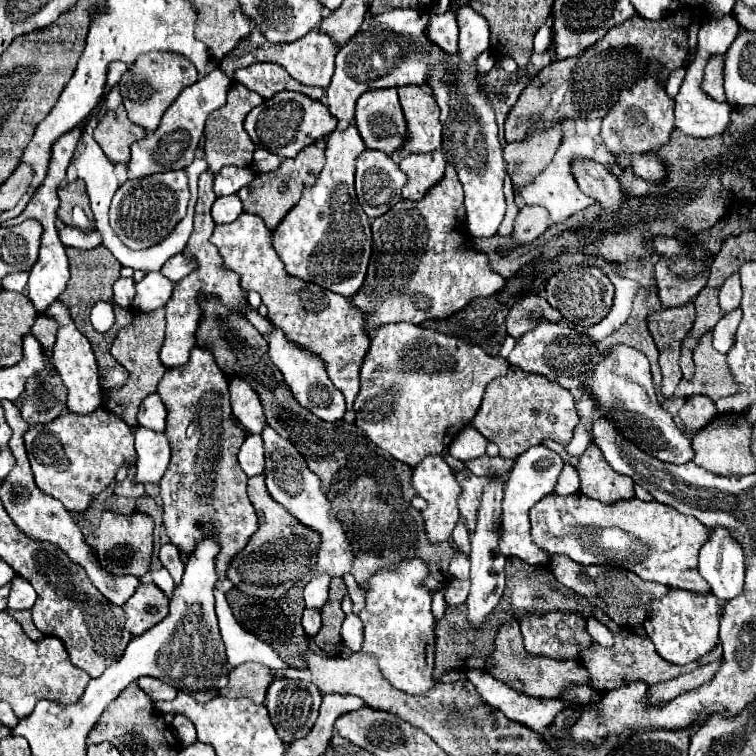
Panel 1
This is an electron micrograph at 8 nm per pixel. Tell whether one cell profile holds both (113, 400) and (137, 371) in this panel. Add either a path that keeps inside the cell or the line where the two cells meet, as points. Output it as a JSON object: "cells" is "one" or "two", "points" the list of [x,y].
{"cells":"one","points":[[122,395]]}

